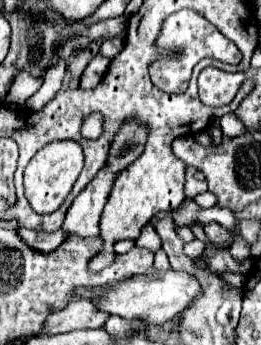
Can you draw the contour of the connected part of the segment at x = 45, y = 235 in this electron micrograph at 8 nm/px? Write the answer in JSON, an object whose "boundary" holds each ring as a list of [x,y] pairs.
{"boundary":[[[18,230],[18,234],[26,240],[26,244],[32,244],[38,252],[52,252],[56,250],[64,238],[66,238],[66,232],[64,230],[56,230],[56,232],[36,232],[36,230]]]}

